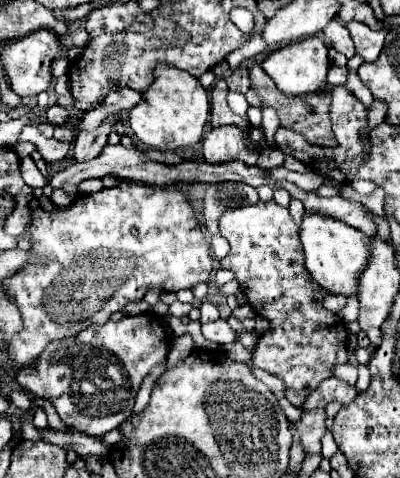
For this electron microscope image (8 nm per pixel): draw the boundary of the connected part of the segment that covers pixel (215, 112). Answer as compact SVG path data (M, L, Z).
M222 78L216 80L210 90L211 126L216 128L216 126L224 126L224 124L236 124L236 126L240 126L240 130L248 132L251 125L247 116L240 117L230 112L228 104L226 104L226 94L228 94L226 82Z

